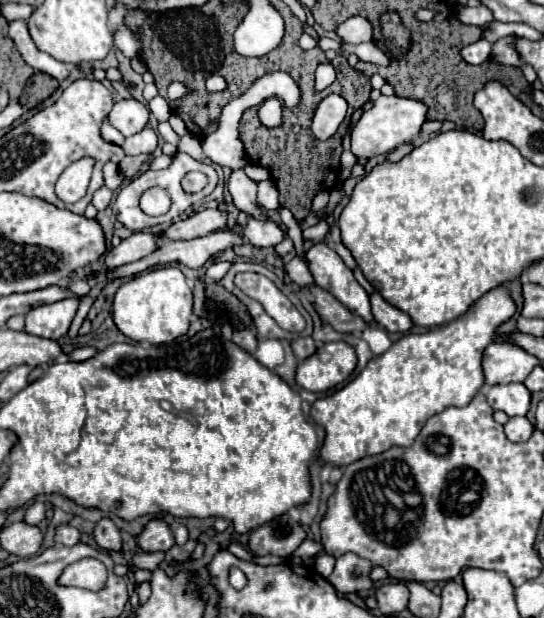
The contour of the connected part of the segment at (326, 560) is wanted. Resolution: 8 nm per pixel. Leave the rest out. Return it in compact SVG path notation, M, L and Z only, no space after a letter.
M320 554L320 556L316 556L316 572L320 574L320 576L324 576L324 578L328 578L330 576L330 572L334 570L334 556L330 556L330 554Z

